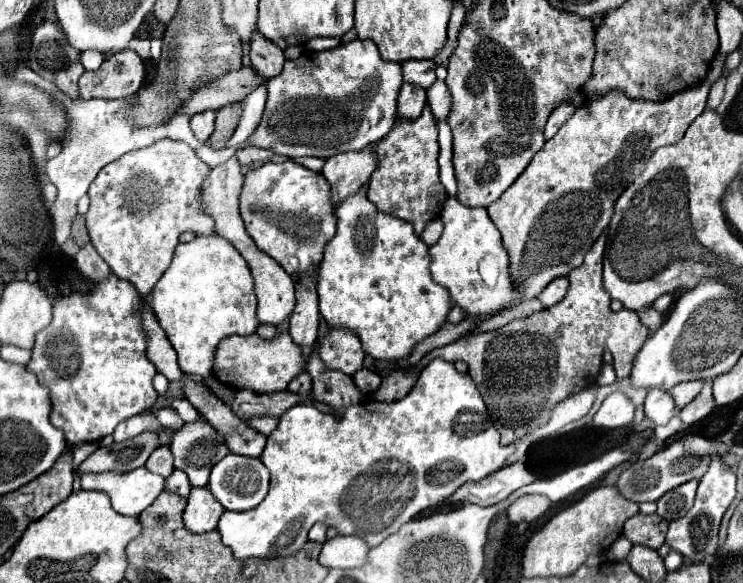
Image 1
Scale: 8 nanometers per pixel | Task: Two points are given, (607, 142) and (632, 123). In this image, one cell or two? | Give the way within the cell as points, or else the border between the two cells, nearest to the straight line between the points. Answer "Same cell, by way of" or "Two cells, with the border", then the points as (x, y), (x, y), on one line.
Same cell, by way of (615, 128)

